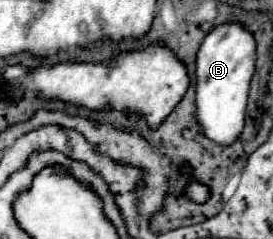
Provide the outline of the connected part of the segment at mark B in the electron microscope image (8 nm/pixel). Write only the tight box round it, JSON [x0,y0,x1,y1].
[195,24,255,144]

